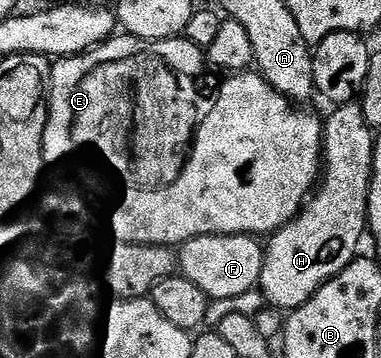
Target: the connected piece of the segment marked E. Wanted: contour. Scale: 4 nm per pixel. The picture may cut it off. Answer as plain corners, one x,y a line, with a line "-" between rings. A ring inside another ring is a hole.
126,33
116,34
114,37
107,40
105,43
100,43
99,46
91,51
85,51
81,55
69,55
60,58
58,62
51,68
51,81
49,84
49,94
47,96
47,124
45,125
45,137
43,138
43,165
48,172
55,174
55,179
60,183
60,188
66,189
72,196
78,197
84,204
88,203
93,210
99,215
104,215
107,218
107,223
111,226
111,235
115,238
116,244
122,245
125,243
140,243
142,247
170,247
174,248
175,243
186,245
193,237
201,237
202,235
254,235
256,237
267,237
272,233
279,231
287,223
291,223
299,212
303,210
309,196
316,190
317,184
321,179
321,168
323,166
323,125
324,120
318,119
311,111
303,111
302,106
296,105
292,100
286,99
284,95
279,93
277,89
264,79
258,73
235,73
227,79
219,87
219,96
215,99
215,104
211,107
211,112
203,119
203,124
195,131
195,123
191,118
195,115
195,94
198,93
199,87
195,84
195,78
202,73
205,68
205,51
204,48
193,45
186,37
178,39
162,39
161,41
151,41
150,39
139,39
135,35
-
175,111
179,111
179,115
183,119
175,119

